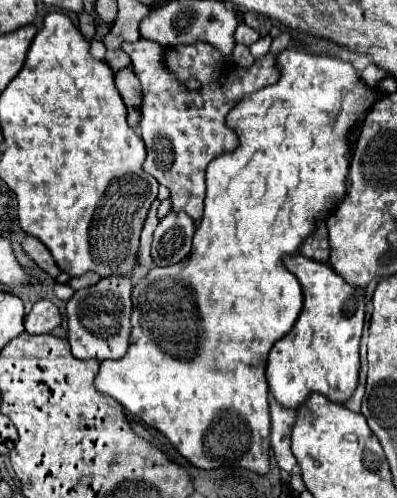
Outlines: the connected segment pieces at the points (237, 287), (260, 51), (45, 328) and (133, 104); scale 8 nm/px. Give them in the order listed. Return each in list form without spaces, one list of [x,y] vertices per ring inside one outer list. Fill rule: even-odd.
[[[286,49],[286,51],[282,51],[282,53],[278,55],[278,67],[280,67],[280,79],[278,79],[278,83],[274,83],[274,85],[270,85],[270,87],[264,87],[264,89],[260,89],[260,91],[254,91],[252,95],[248,95],[246,99],[242,99],[242,101],[228,113],[226,125],[236,131],[236,135],[238,135],[238,139],[240,139],[240,145],[238,145],[234,151],[222,153],[220,157],[216,157],[216,159],[208,165],[208,169],[206,169],[206,201],[204,201],[204,215],[202,215],[200,227],[198,227],[196,233],[194,233],[192,251],[190,251],[190,255],[188,255],[186,259],[182,259],[180,263],[170,265],[170,267],[154,267],[154,269],[150,269],[142,279],[138,279],[138,283],[134,285],[134,291],[132,291],[132,307],[134,307],[134,309],[132,309],[132,337],[130,337],[130,349],[128,349],[128,353],[126,353],[122,359],[116,359],[116,361],[102,361],[102,363],[100,363],[100,373],[98,373],[96,381],[94,381],[94,383],[96,383],[96,389],[98,389],[100,393],[114,397],[124,409],[128,409],[132,415],[140,417],[148,427],[152,427],[152,429],[164,433],[166,439],[176,447],[176,451],[178,451],[190,465],[194,465],[194,467],[198,467],[198,469],[206,469],[206,471],[224,467],[224,465],[226,465],[226,457],[228,457],[228,463],[230,463],[230,465],[236,465],[236,467],[240,467],[240,469],[246,469],[246,471],[252,471],[252,473],[258,473],[258,475],[266,475],[268,469],[270,469],[270,409],[268,409],[268,383],[266,383],[266,375],[264,375],[264,373],[266,373],[266,361],[268,361],[268,353],[270,353],[272,345],[274,345],[280,337],[284,337],[284,335],[294,327],[294,323],[296,323],[296,319],[298,319],[298,315],[300,315],[300,309],[302,309],[302,301],[304,301],[304,299],[302,299],[300,283],[298,283],[298,279],[296,279],[290,271],[286,271],[286,267],[284,267],[284,263],[282,263],[282,257],[286,255],[286,251],[298,251],[298,249],[300,249],[302,241],[314,231],[314,221],[316,221],[318,217],[322,217],[322,215],[332,207],[330,203],[334,203],[334,201],[338,199],[338,195],[342,195],[342,193],[346,191],[346,179],[348,179],[348,167],[350,167],[350,159],[348,159],[350,153],[346,153],[346,149],[348,149],[348,131],[354,127],[354,123],[356,123],[356,119],[358,119],[358,111],[362,111],[362,109],[366,107],[366,105],[364,105],[364,99],[370,99],[370,93],[372,93],[372,89],[358,77],[356,69],[354,69],[350,63],[340,61],[340,59],[336,59],[336,57],[328,57],[328,55],[310,55],[310,53],[304,53],[304,51],[298,51],[298,49]]]
[[[270,35],[258,39],[258,43],[252,43],[252,45],[250,45],[250,53],[252,53],[252,57],[258,59],[258,57],[266,55],[266,53],[270,51],[270,43],[272,43],[272,37],[270,37]]]
[[[42,299],[38,301],[32,311],[26,315],[26,321],[24,321],[24,327],[28,333],[32,335],[42,335],[42,333],[50,333],[52,329],[56,329],[58,325],[62,323],[62,315],[58,311],[58,307],[48,301],[48,299]]]
[[[124,67],[114,77],[116,77],[116,89],[128,107],[128,125],[136,129],[140,121],[140,83],[130,67]]]

